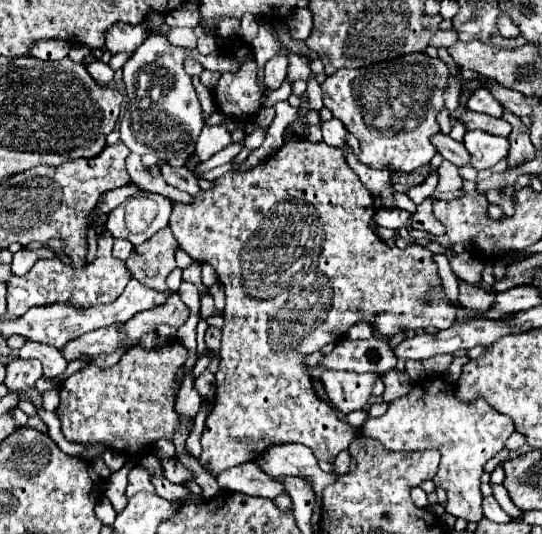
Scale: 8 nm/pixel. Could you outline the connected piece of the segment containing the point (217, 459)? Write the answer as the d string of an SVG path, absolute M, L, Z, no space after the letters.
M306 93L300 95L302 105L298 107L298 115L300 119L296 119L294 123L288 125L286 129L286 139L284 145L280 147L278 153L274 153L272 157L264 159L260 165L256 165L254 169L246 171L246 173L226 173L222 177L218 177L214 181L214 189L212 191L200 191L198 195L194 195L194 203L184 205L184 203L176 203L174 201L174 209L170 215L170 229L178 241L178 245L196 261L200 263L210 263L216 273L218 273L218 281L224 285L226 289L226 307L222 311L224 317L224 327L222 327L222 349L220 349L220 357L222 363L216 371L216 405L212 407L208 419L206 419L206 427L202 431L202 455L200 455L200 463L206 467L206 471L210 475L220 475L222 471L236 467L240 463L246 461L254 461L266 447L276 445L276 443L302 443L306 447L310 447L316 455L318 461L330 461L332 457L336 457L340 451L348 449L348 445L352 443L352 439L360 433L360 429L350 427L346 421L340 421L336 417L336 411L320 401L314 393L312 381L306 373L306 363L304 359L314 353L320 351L324 345L334 343L336 339L342 339L346 335L346 331L358 323L358 321L368 321L368 323L376 323L380 333L384 333L386 337L392 337L394 333L398 333L400 329L428 329L428 327L436 327L436 329L446 329L452 325L452 319L456 317L456 307L446 299L444 293L440 293L440 279L438 279L438 271L436 271L436 263L434 263L434 253L420 245L408 245L404 249L392 245L388 247L372 229L370 229L370 221L376 213L374 207L374 197L368 189L364 189L362 181L358 179L358 175L348 167L344 153L338 147L330 147L324 141L320 143L312 143L308 139L302 139L298 135L298 131L306 129L308 125L304 123L304 117L310 113L308 107L308 97Z

